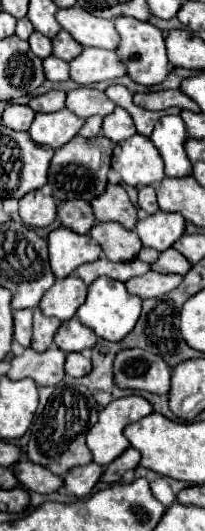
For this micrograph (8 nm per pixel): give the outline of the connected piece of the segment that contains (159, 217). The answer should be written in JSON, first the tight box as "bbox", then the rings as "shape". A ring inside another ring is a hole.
{"bbox":[137,211,185,251],"shape":[[[157,211],[147,219],[137,223],[137,235],[145,247],[153,247],[157,251],[169,249],[181,235],[185,233],[185,219],[181,213],[165,213]]]}

